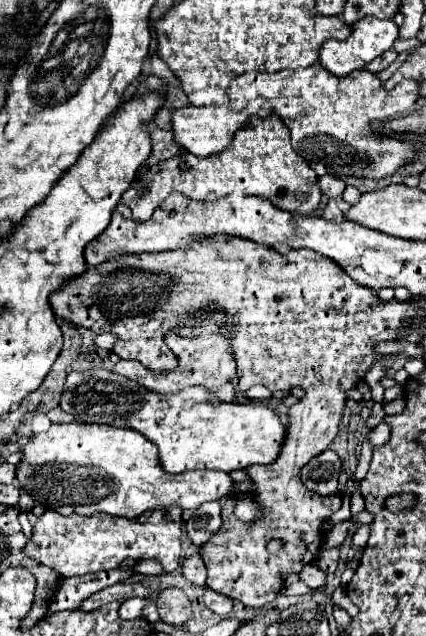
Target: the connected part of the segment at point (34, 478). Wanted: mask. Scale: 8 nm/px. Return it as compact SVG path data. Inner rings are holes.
M72 422L72 424L52 424L48 432L40 432L40 434L32 434L28 444L20 448L20 454L22 454L22 460L18 462L18 470L16 470L16 482L18 486L30 494L36 502L40 504L48 504L48 506L54 506L54 504L62 504L66 502L66 508L80 508L86 516L88 514L94 514L94 512L108 512L108 514L116 514L116 516L126 516L126 518L138 518L142 512L146 510L154 510L154 508L164 508L164 506L170 506L170 504L176 504L180 508L198 508L200 504L204 502L210 502L210 500L228 500L230 496L234 498L236 502L236 516L244 522L252 522L254 516L262 510L262 506L252 498L252 496L234 496L230 490L234 486L234 482L230 480L230 476L226 472L204 472L204 470L196 470L196 472L184 472L180 476L172 476L168 472L162 470L162 466L158 464L158 448L148 442L148 438L140 436L140 432L136 430L130 430L130 428L114 428L114 426L108 426L108 424L78 424L78 422Z

